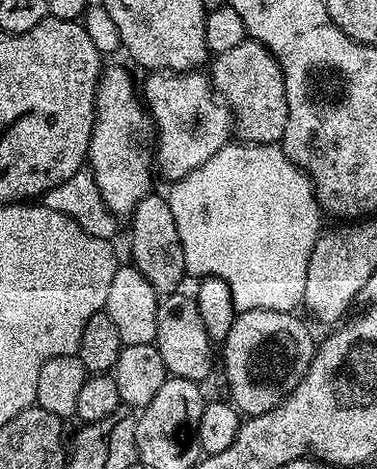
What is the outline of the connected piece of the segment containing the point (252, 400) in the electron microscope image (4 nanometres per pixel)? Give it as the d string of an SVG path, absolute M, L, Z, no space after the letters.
M250 310L235 317L222 343L224 376L228 379L231 403L245 417L277 408L308 372L318 344L315 339L312 341L311 330L298 317L278 310Z

